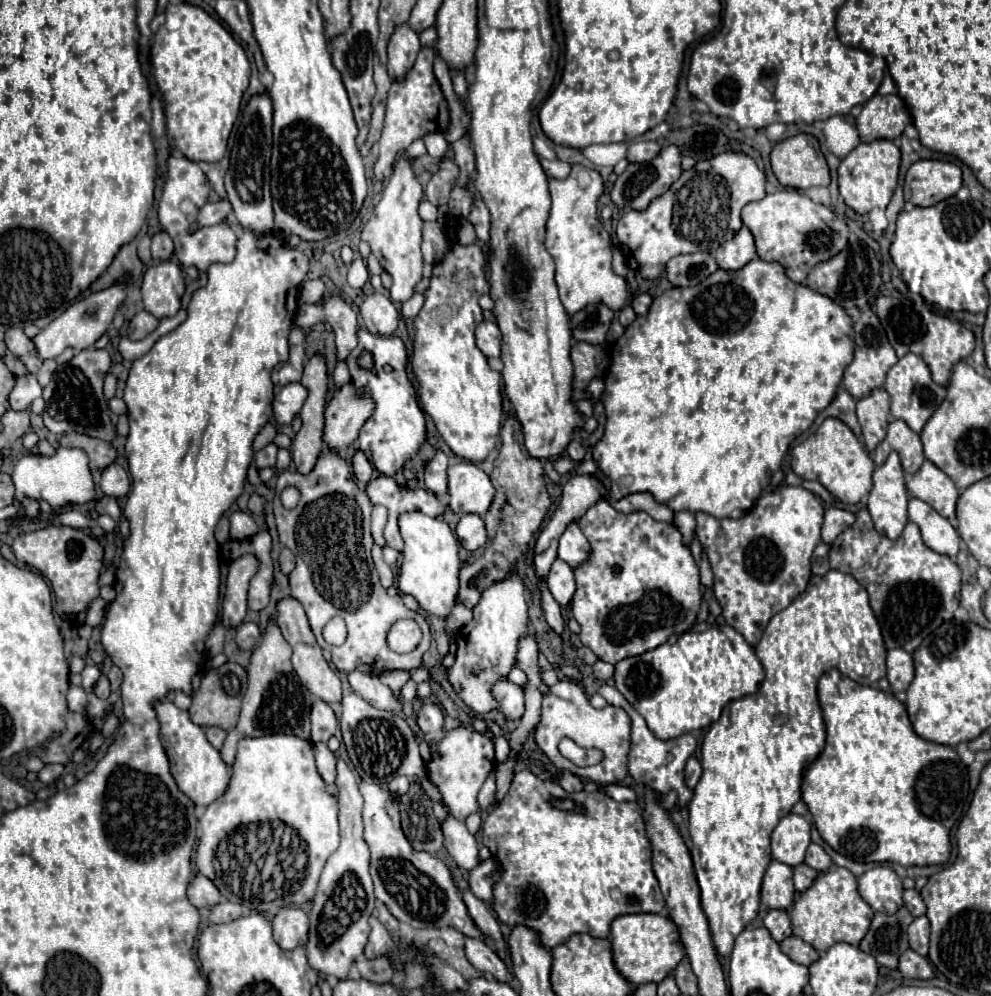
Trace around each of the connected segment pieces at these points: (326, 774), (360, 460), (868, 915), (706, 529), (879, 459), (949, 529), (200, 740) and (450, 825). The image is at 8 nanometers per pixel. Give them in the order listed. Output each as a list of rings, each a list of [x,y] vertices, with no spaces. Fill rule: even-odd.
[[[314,743],[314,755],[316,755],[316,765],[322,775],[322,779],[330,785],[336,781],[336,755],[328,749],[326,743]]]
[[[358,451],[358,453],[354,455],[354,459],[352,459],[352,469],[354,469],[354,475],[356,475],[356,479],[358,479],[358,481],[368,483],[368,481],[372,479],[374,469],[372,469],[370,461],[364,457],[364,453],[362,453],[362,451]]]
[[[836,865],[820,873],[814,879],[814,883],[804,893],[798,895],[790,913],[794,935],[810,943],[816,951],[826,951],[838,941],[858,945],[866,935],[872,917],[874,911],[860,897],[858,879],[854,877],[854,873],[848,871],[846,867],[836,867]]]
[[[784,485],[772,493],[762,495],[756,505],[740,519],[714,519],[708,513],[696,513],[696,535],[700,543],[706,547],[712,571],[714,585],[712,593],[722,607],[722,615],[730,627],[744,635],[750,645],[756,645],[768,621],[786,609],[798,595],[804,593],[810,581],[810,557],[816,545],[820,543],[820,523],[824,521],[824,507],[820,499],[804,489]]]
[[[892,421],[888,425],[886,439],[876,447],[874,463],[882,465],[884,459],[890,455],[890,451],[898,451],[902,467],[908,475],[914,475],[926,459],[920,435],[914,433],[904,421]]]
[[[910,499],[908,519],[920,527],[922,539],[932,551],[948,555],[950,559],[956,557],[960,537],[956,529],[948,523],[948,519],[938,515],[930,505],[926,505],[920,499]]]
[[[162,701],[156,703],[156,713],[160,721],[160,739],[170,759],[170,771],[180,791],[184,791],[196,805],[210,805],[226,791],[230,781],[230,767],[222,761],[218,749],[210,745],[204,729],[194,725],[186,711],[178,709],[170,701]]]
[[[448,815],[446,821],[442,823],[442,833],[444,833],[444,847],[454,857],[460,869],[472,871],[472,867],[480,865],[476,839],[462,821]]]

